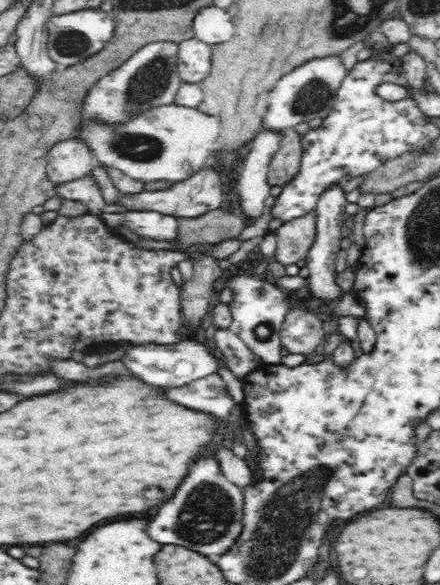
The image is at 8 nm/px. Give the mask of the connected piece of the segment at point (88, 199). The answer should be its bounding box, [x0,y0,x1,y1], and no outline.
[56,172,106,216]

